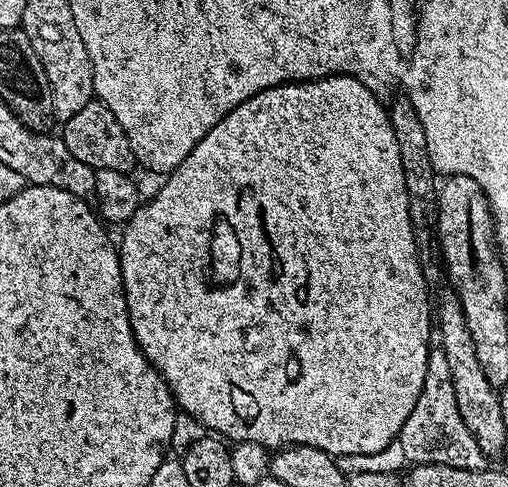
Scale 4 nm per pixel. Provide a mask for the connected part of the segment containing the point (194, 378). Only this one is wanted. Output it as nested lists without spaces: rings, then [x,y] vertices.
[[[328,75],[324,79],[283,83],[277,87],[254,93],[254,97],[242,101],[242,105],[238,105],[225,119],[218,121],[218,125],[214,125],[214,129],[210,129],[210,133],[206,133],[206,137],[202,137],[198,145],[194,145],[190,157],[186,157],[182,165],[178,165],[170,172],[166,185],[147,201],[141,202],[134,217],[130,217],[127,223],[123,224],[124,236],[118,239],[118,250],[126,309],[136,344],[140,347],[141,353],[152,362],[156,372],[166,381],[177,408],[189,414],[190,417],[198,419],[201,426],[207,428],[209,432],[233,444],[254,441],[269,449],[280,449],[285,445],[320,447],[327,455],[333,457],[378,453],[378,449],[386,449],[386,445],[399,440],[402,425],[406,425],[406,417],[410,417],[410,412],[413,411],[418,401],[418,393],[422,393],[422,381],[426,381],[426,361],[434,343],[434,307],[430,302],[430,285],[424,280],[424,274],[420,268],[420,252],[410,225],[410,205],[406,197],[406,177],[402,173],[402,153],[398,153],[398,140],[394,137],[394,129],[388,120],[385,104],[380,104],[376,100],[376,95],[377,92],[373,88],[367,87],[362,81],[349,75]]]

